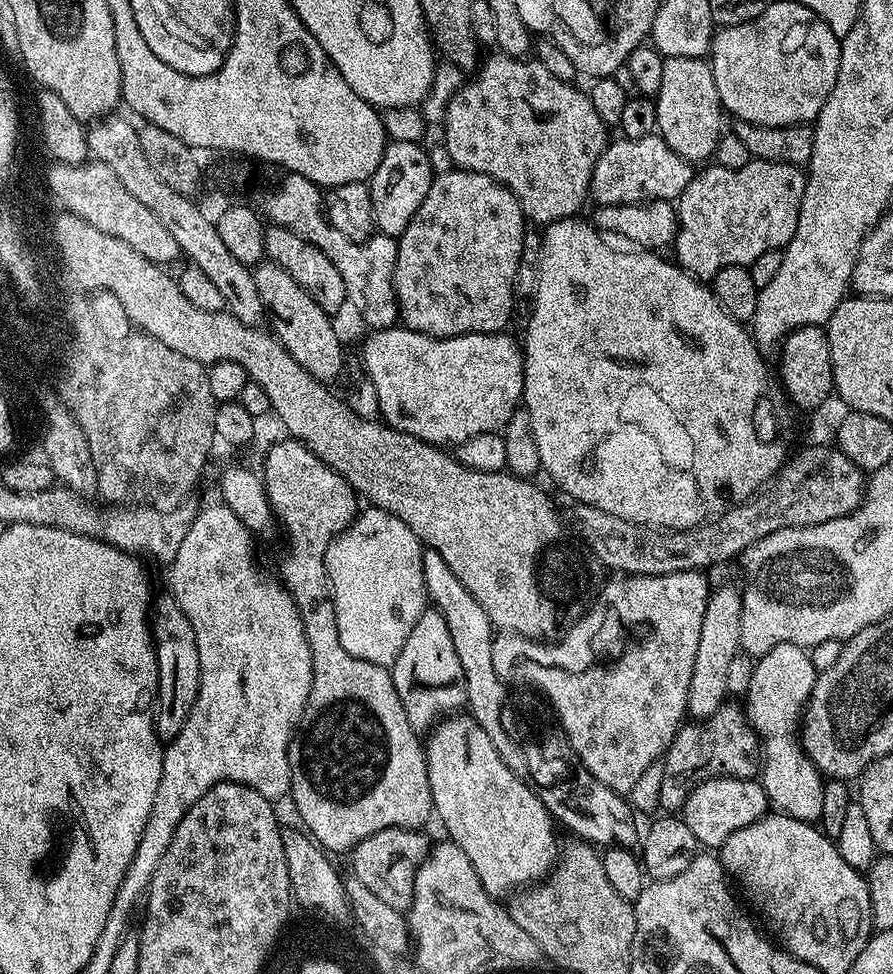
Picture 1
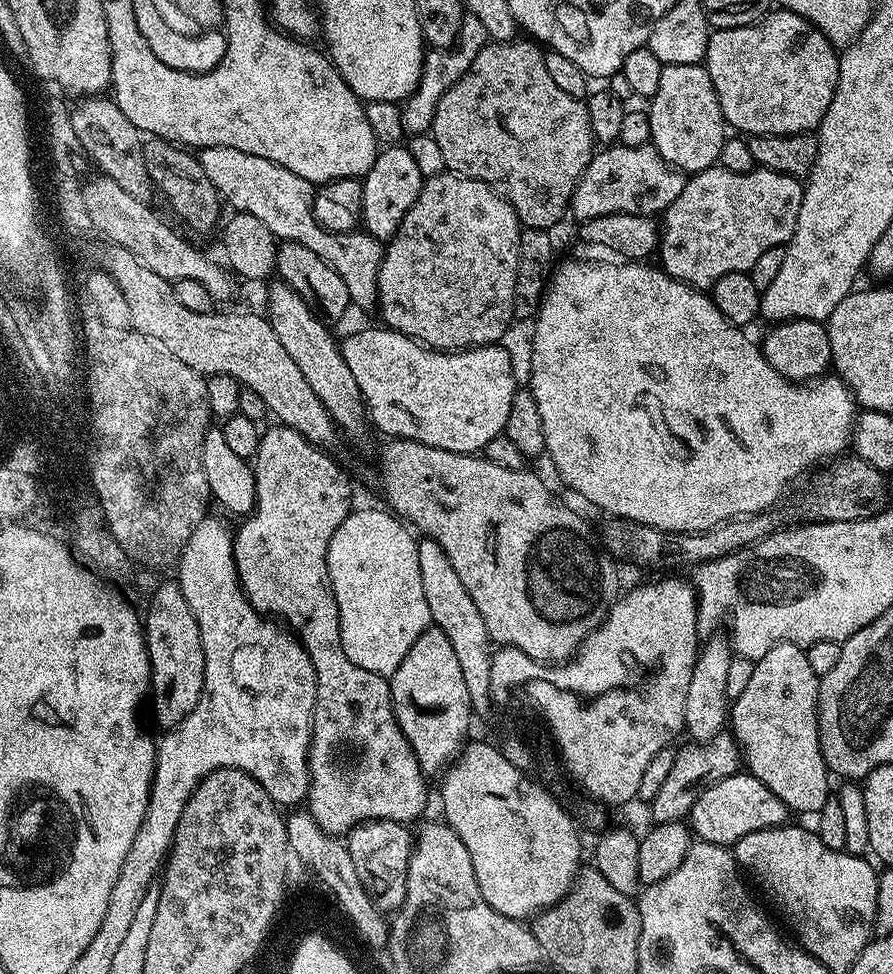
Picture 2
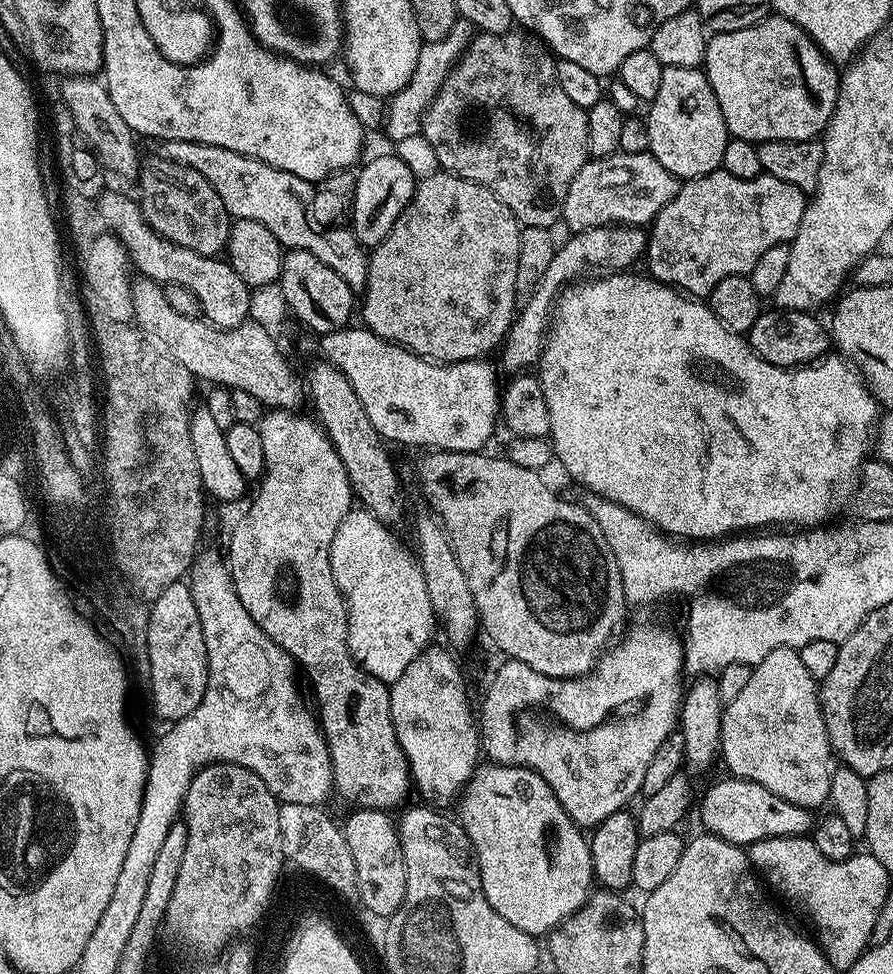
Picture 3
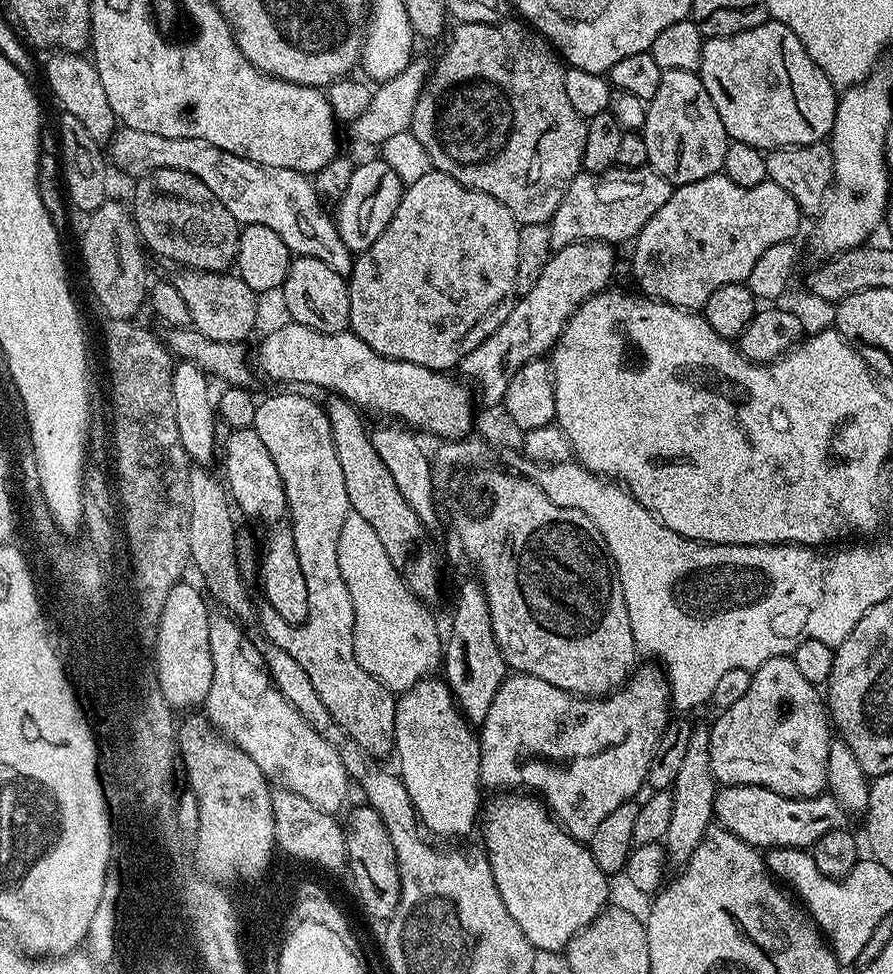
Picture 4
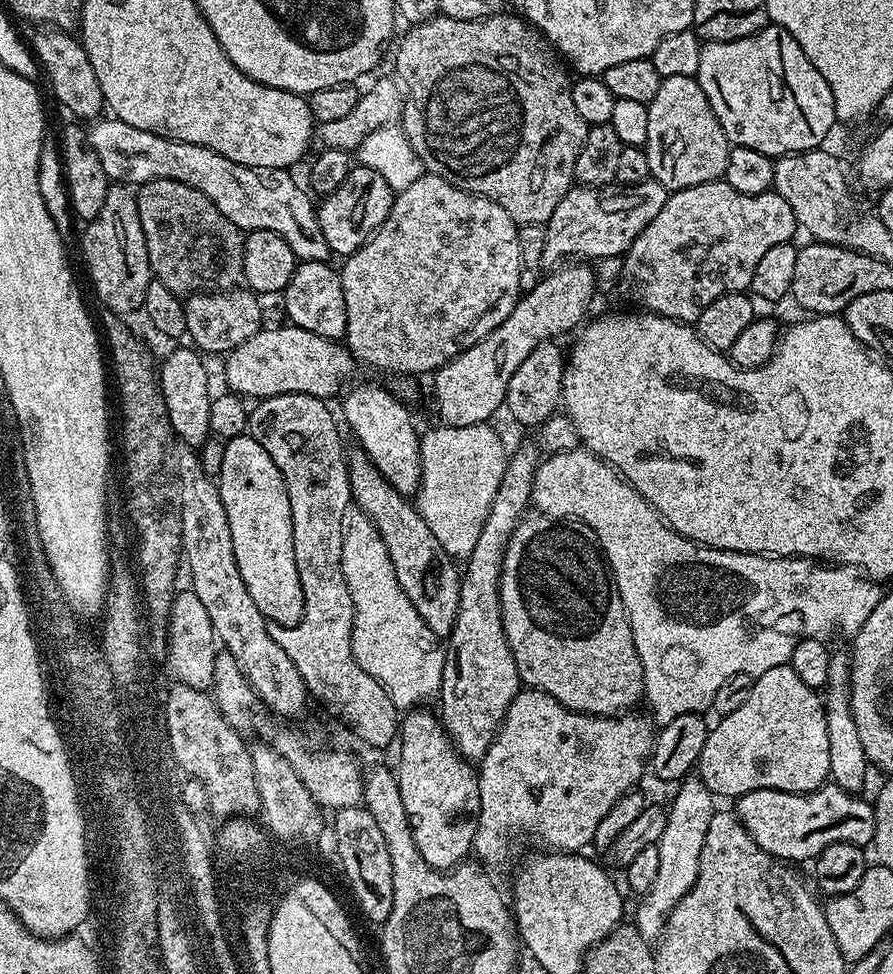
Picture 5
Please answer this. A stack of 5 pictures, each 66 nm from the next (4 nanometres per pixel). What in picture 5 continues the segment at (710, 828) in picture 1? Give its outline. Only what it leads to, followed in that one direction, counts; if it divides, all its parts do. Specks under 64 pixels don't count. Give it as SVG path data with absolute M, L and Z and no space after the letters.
M834 783L824 784L813 792L783 792L782 790L750 790L746 794L735 797L734 814L746 826L750 838L766 850L766 854L775 856L785 862L792 860L815 861L826 846L834 846L834 842L850 842L861 846L871 845L874 834L874 807L864 801L863 795L842 790Z

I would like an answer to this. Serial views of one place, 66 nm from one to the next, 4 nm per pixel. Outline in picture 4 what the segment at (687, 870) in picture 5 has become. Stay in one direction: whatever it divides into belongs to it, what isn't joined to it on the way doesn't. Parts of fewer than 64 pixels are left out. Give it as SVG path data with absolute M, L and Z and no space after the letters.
M693 727L690 738L690 750L686 750L686 759L678 769L678 778L671 787L672 813L670 814L670 830L666 830L663 845L668 850L668 859L673 865L682 866L698 850L698 842L706 834L713 823L712 807L716 801L718 785L710 770L710 754L708 753L707 727Z

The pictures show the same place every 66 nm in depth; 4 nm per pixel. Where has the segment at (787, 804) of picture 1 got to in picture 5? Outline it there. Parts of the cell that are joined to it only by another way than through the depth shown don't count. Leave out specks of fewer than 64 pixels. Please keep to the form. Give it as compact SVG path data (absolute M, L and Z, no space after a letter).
M791 663L782 666L774 666L774 670L766 670L766 674L755 677L750 686L750 694L746 698L746 702L742 702L742 706L738 706L738 710L734 710L734 714L726 714L719 717L708 729L708 737L706 738L706 746L702 746L702 754L698 765L698 779L705 784L713 797L729 796L735 798L746 794L750 790L782 790L783 792L813 792L818 790L824 784L829 783L830 777L830 737L826 734L826 714L824 713L824 702L821 693L815 688L806 686L806 682L802 682L802 678L798 678L798 674L794 674Z

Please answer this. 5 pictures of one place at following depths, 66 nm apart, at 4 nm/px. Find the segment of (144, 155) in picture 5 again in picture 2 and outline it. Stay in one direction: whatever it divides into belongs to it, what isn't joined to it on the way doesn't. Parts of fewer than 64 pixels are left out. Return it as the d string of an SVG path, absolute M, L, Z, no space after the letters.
M210 146L199 149L198 159L206 178L216 187L216 191L229 209L246 214L254 214L265 224L266 230L274 233L277 241L302 242L322 258L346 282L352 304L360 308L375 309L378 304L378 270L380 259L384 256L381 241L375 240L363 230L355 232L331 232L326 230L314 218L312 197L314 185L306 178L298 178L286 166L278 166L266 158L234 150L230 146Z

